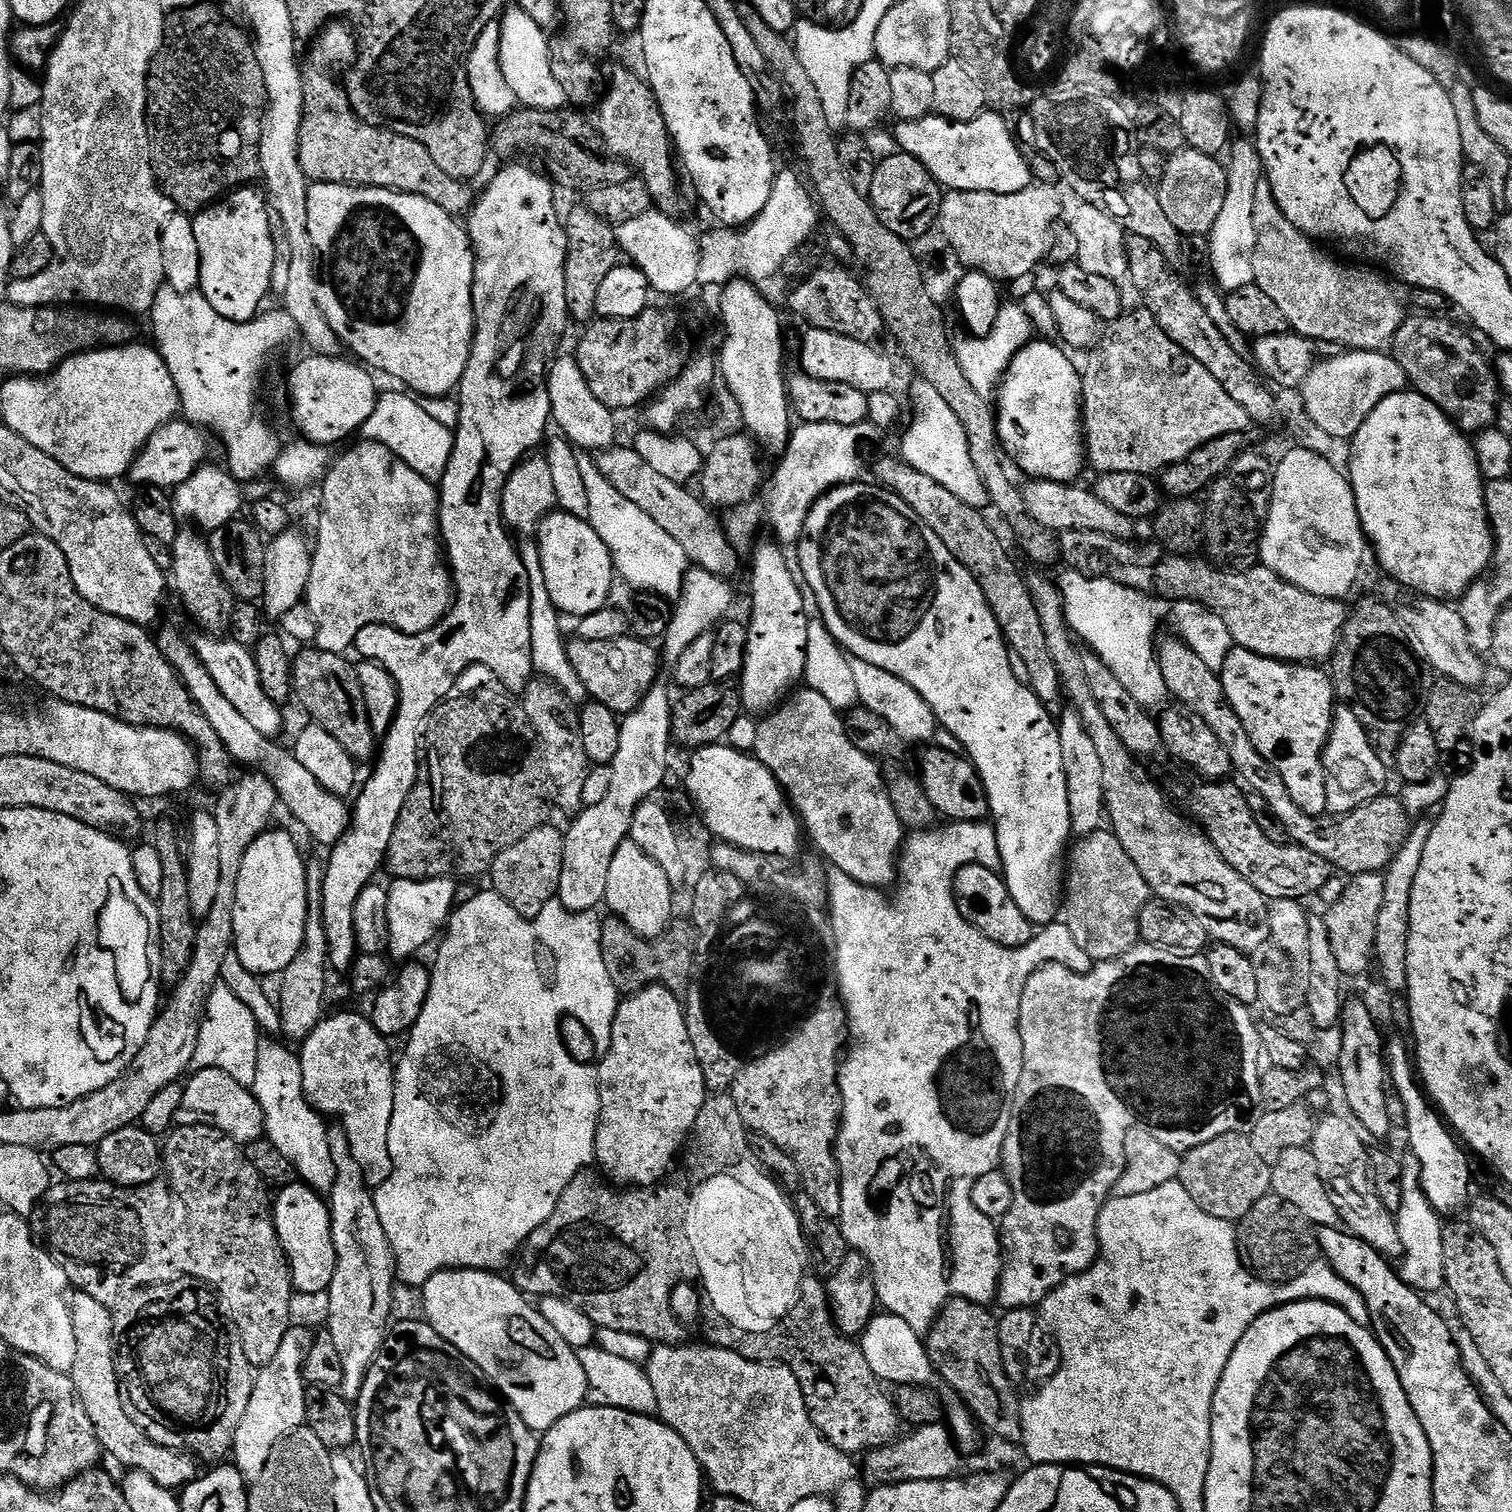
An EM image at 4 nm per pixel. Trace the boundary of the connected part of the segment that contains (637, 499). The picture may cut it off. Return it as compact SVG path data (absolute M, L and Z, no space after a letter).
M613 446L599 453L596 458L597 468L605 480L620 494L625 495L630 502L640 506L654 522L661 526L666 534L680 546L695 567L706 569L724 579L733 579L733 575L740 568L739 551L728 540L720 518L710 514L711 509L699 496L695 496L685 485L679 485L669 478L664 478L655 471L636 451L631 448Z

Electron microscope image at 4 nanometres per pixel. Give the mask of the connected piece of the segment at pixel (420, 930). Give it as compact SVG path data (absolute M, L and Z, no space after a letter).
M443 876L433 880L393 879L391 883L388 888L390 938L388 939L387 955L393 961L396 959L400 960L399 962L408 962L415 957L412 956L415 952L422 951L432 939L435 941L441 935L442 929L447 925L448 917L452 915L454 905L457 903L457 881Z

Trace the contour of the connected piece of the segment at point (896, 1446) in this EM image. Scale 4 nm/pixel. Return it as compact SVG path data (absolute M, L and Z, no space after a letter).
M943 1423L922 1425L895 1442L873 1448L862 1462L862 1476L871 1487L900 1485L908 1481L951 1480L960 1468L962 1452Z

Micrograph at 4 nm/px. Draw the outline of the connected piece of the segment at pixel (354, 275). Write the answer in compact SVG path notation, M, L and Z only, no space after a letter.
M312 184L308 189L308 229L318 261L322 314L326 314L326 322L330 322L334 334L338 334L341 345L347 351L349 348L357 361L377 373L380 371L393 376L400 383L397 385L411 390L416 396L446 396L455 393L472 353L472 338L476 331L476 315L472 309L476 255L465 225L457 217L442 210L442 206L434 206L434 202L414 194L381 188L358 188L355 184Z

